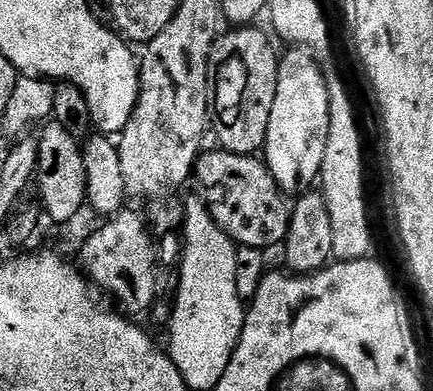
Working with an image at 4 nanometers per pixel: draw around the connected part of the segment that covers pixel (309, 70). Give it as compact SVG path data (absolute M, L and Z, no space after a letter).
M303 47L288 50L279 57L277 99L273 99L273 115L269 115L265 160L284 194L299 195L310 190L323 171L329 139L329 91L311 52Z

